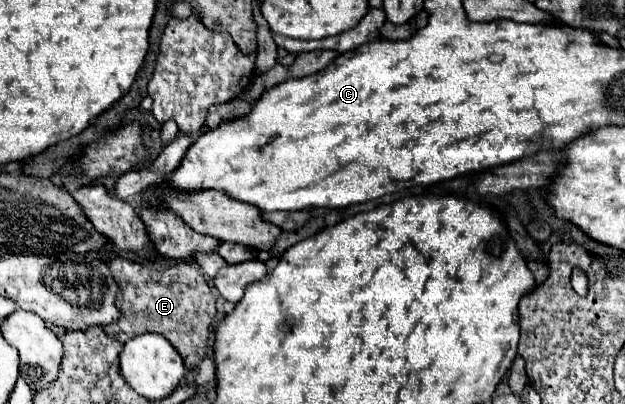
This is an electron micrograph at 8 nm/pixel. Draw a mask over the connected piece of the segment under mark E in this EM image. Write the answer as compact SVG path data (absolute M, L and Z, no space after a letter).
M120 256L112 258L108 266L118 284L120 320L116 320L114 324L104 324L102 330L110 338L116 338L120 342L146 332L162 334L178 350L186 368L198 366L206 354L210 324L216 318L216 298L210 292L210 286L206 284L202 272L194 270L188 264L156 270Z

